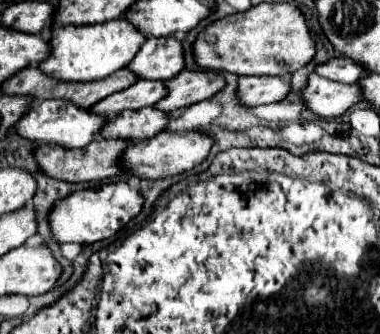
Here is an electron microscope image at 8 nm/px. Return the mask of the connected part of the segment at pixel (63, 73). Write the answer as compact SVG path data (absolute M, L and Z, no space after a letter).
M124 17L102 25L58 25L58 29L52 29L52 55L38 67L60 81L98 81L124 69L142 47L142 41L146 41L146 35Z

